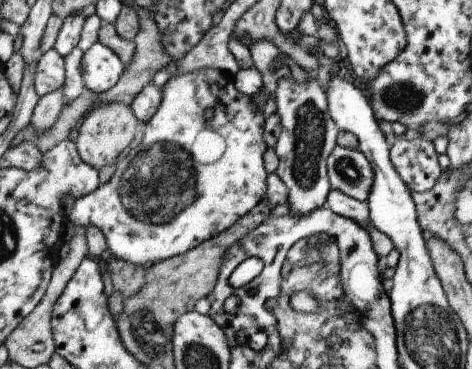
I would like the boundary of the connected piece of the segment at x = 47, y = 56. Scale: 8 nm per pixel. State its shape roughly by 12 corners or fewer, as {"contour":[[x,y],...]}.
{"contour":[[55,48],[44,53],[36,71],[41,96],[65,85],[65,56]]}

